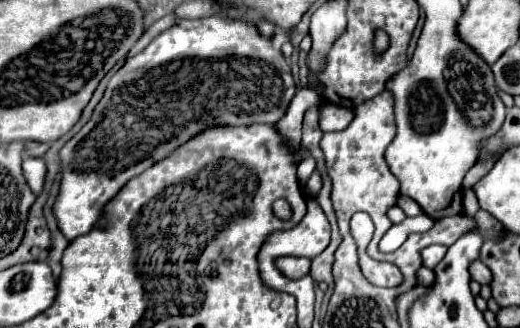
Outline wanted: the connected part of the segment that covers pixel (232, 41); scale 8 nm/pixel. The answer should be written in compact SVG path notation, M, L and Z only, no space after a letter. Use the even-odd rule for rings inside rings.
M231 16L179 20L115 72L93 118L61 148L63 178L61 192L53 206L61 232L69 240L91 232L103 216L105 204L111 202L131 178L167 158L191 136L215 126L275 124L283 118L293 96L295 80L285 56L273 48L271 38L263 36L255 24Z

